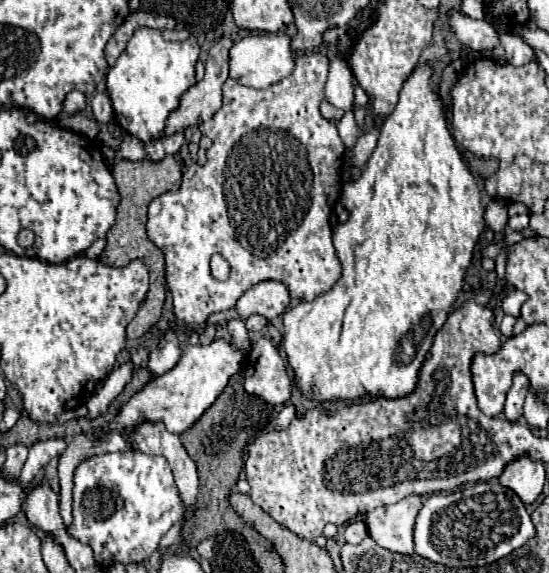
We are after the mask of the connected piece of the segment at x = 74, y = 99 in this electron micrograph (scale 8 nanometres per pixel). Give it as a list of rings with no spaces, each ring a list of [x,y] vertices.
[[[78,90],[68,92],[68,94],[66,94],[66,98],[64,98],[64,102],[62,102],[62,110],[64,110],[66,114],[82,112],[82,110],[84,110],[84,106],[86,106],[86,96],[84,96],[82,92],[78,92]]]

